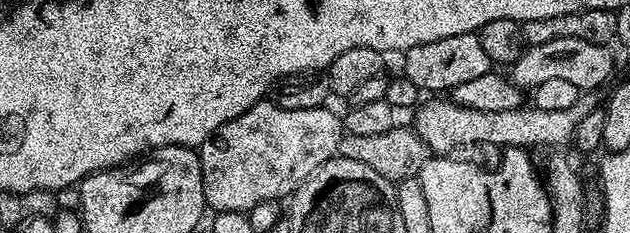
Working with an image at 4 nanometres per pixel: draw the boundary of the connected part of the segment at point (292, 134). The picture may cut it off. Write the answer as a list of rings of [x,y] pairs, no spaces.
[[[264,101],[221,125],[198,148],[208,208],[215,213],[246,213],[261,201],[282,200],[294,193],[325,161],[339,155],[339,142],[345,134],[343,120],[329,108],[281,109]]]

